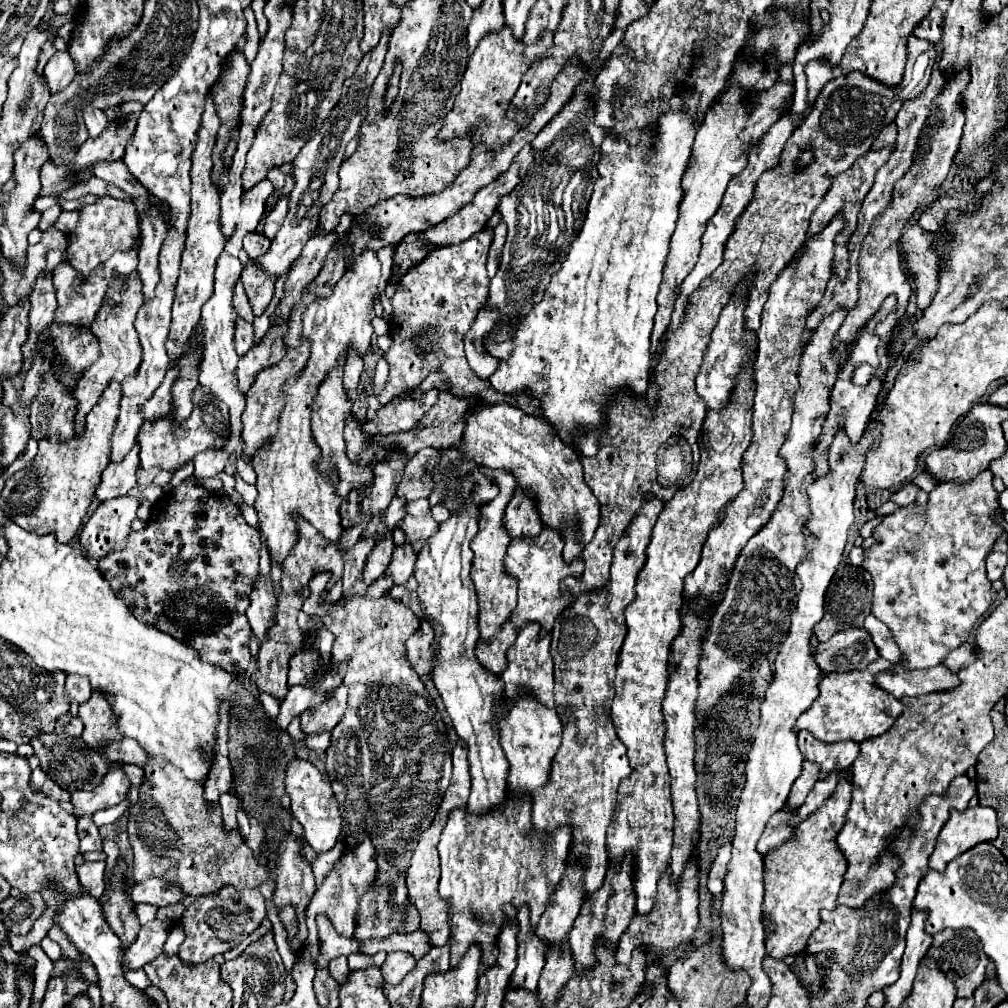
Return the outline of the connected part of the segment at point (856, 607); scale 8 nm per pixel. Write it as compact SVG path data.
M842 564L838 568L838 572L834 574L832 584L826 592L826 614L814 626L816 638L820 642L824 642L830 636L834 636L838 630L846 630L846 628L852 628L852 626L860 628L864 618L870 614L870 608L872 608L872 578L870 578L870 574L860 566Z

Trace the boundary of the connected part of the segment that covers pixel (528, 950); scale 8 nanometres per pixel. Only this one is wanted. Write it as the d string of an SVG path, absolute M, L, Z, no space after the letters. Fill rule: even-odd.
M520 908L518 912L518 966L510 976L508 988L524 988L530 992L538 990L540 972L544 968L544 944L534 936L530 926L530 910Z

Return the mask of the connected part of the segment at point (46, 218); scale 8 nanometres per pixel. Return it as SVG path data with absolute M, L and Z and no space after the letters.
M59 204L52 206L42 213L41 220L37 226L41 231L46 231L48 228L54 226L62 209Z

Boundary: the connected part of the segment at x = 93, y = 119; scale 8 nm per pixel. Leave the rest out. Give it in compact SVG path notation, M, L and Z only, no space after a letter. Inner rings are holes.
M88 106L88 108L84 108L84 122L86 122L88 134L92 138L96 138L96 136L100 136L100 132L104 132L104 128L108 124L108 118L106 118L106 114L102 110Z

